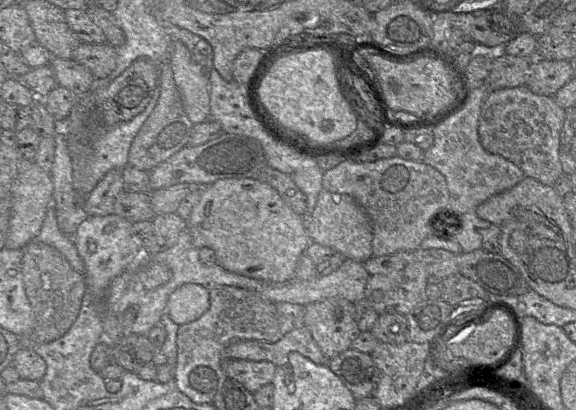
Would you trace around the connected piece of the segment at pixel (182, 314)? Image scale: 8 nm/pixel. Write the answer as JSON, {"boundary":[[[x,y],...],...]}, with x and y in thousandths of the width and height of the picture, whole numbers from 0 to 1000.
{"boundary":[[[344,693],[309,700],[292,727],[288,768],[309,795],[347,778],[365,746],[365,715]]]}

